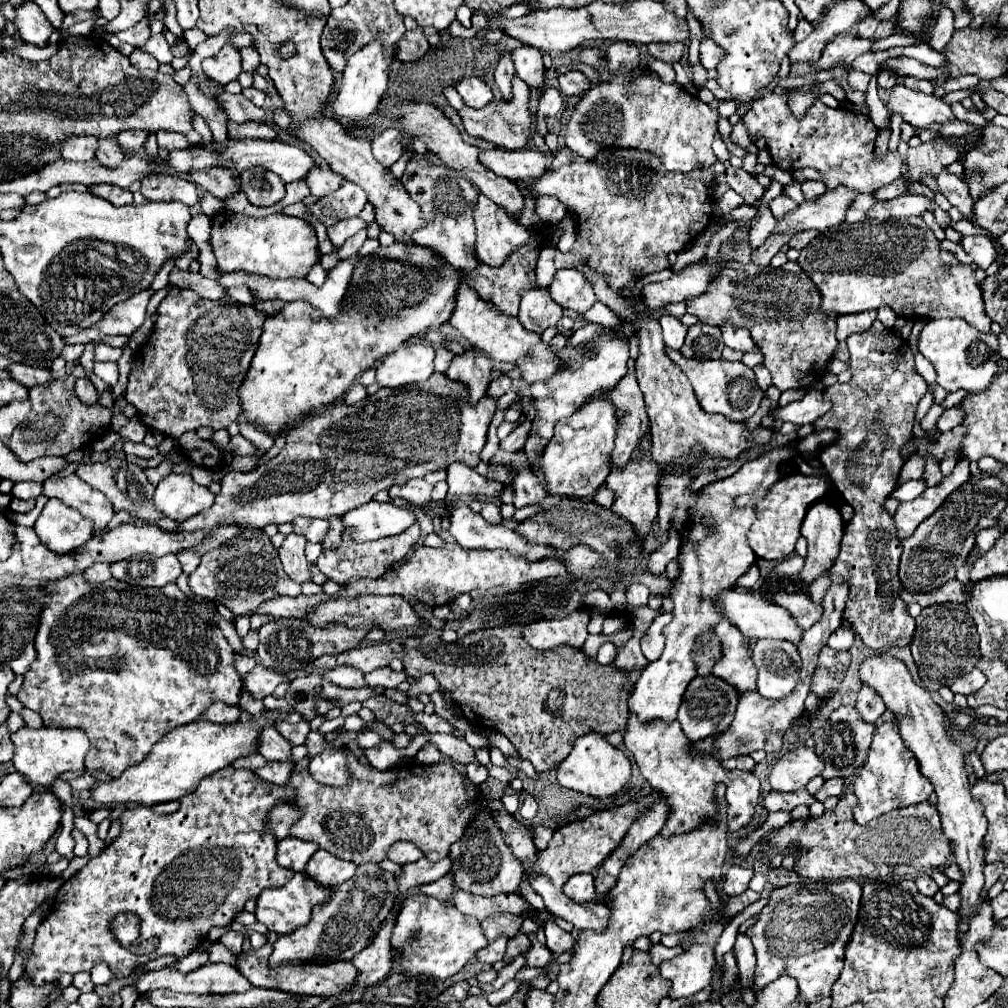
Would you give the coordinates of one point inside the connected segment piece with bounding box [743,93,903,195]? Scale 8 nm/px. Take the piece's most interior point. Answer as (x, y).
(840, 144)

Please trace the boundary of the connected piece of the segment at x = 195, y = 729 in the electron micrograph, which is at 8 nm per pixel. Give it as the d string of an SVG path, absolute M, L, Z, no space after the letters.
M267 709L267 713L251 715L251 721L237 721L233 725L219 725L213 721L193 721L183 727L173 729L163 737L163 741L155 743L155 749L145 757L145 761L125 769L125 773L111 781L97 781L91 789L91 799L115 807L115 805L157 805L171 799L181 799L187 793L193 793L203 777L209 777L223 767L231 765L237 759L255 755L259 751L259 735L263 729L273 727L275 723L285 719L285 711Z

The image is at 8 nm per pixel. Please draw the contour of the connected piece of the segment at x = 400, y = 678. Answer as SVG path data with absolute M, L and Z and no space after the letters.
M383 667L383 669L375 669L373 673L365 673L365 681L367 685L375 687L375 685L381 685L381 687L397 687L399 683L403 683L407 679L407 675L401 671L401 673L395 673L391 671L389 667Z

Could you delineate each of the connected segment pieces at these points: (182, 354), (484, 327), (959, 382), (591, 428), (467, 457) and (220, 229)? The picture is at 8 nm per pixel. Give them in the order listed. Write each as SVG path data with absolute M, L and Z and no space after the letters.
M173 287L161 301L157 313L159 317L153 333L137 349L125 391L125 399L137 409L141 423L175 439L187 431L197 431L203 425L209 425L217 431L225 429L233 421L239 421L243 409L237 391L255 355L265 313L257 313L253 307L235 301L207 301L191 289L177 287Z
M465 283L459 287L455 311L453 311L453 317L449 319L449 323L465 339L469 339L469 343L473 347L481 349L491 359L519 367L523 373L523 379L527 383L545 381L547 377L551 377L551 373L555 373L555 351L551 351L549 345L545 345L537 333L527 333L527 329L523 329L523 325L519 325L517 317L507 317L507 315L501 315L499 311L491 309L491 305L487 305L487 301L483 301Z
M963 319L927 321L919 335L919 351L935 367L937 383L945 391L965 389L969 393L979 393L979 391L987 389L991 385L993 377L999 373L997 361L1001 359L1001 355L999 355L997 335L981 333Z
M601 397L585 405L575 417L559 421L555 435L541 455L540 467L547 477L547 489L551 495L561 497L589 497L607 479L611 471L610 455L615 447L615 407L611 399Z
M435 373L431 379L405 387L383 387L373 395L367 395L361 403L345 405L341 399L327 405L323 413L309 413L307 417L295 421L285 431L285 447L269 463L241 473L225 473L221 481L221 493L209 511L203 511L181 523L181 531L213 529L217 525L241 525L241 527L265 527L269 523L289 523L297 515L327 519L333 515L343 515L363 501L371 501L377 491L391 489L393 485L405 485L411 479L425 477L429 471L447 469L451 463L459 461L469 467L479 463L479 453L485 445L487 427L495 415L497 399L481 397L477 403L469 401L469 389L451 381L445 375Z
M223 211L213 217L211 231L211 247L217 259L217 267L223 273L243 269L249 273L259 273L267 277L283 275L307 275L309 269L319 261L317 237L311 223L299 217L289 217L283 213L275 213L263 219L253 219L247 215L235 215L231 211Z

